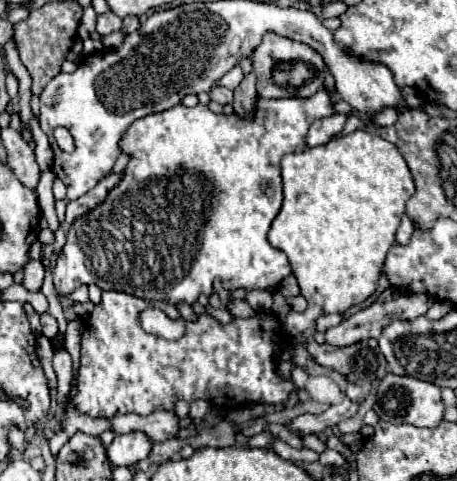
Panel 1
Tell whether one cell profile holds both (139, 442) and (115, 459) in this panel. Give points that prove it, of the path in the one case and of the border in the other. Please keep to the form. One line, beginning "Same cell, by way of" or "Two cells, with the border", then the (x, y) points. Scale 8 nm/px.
Same cell, by way of (136, 448)

